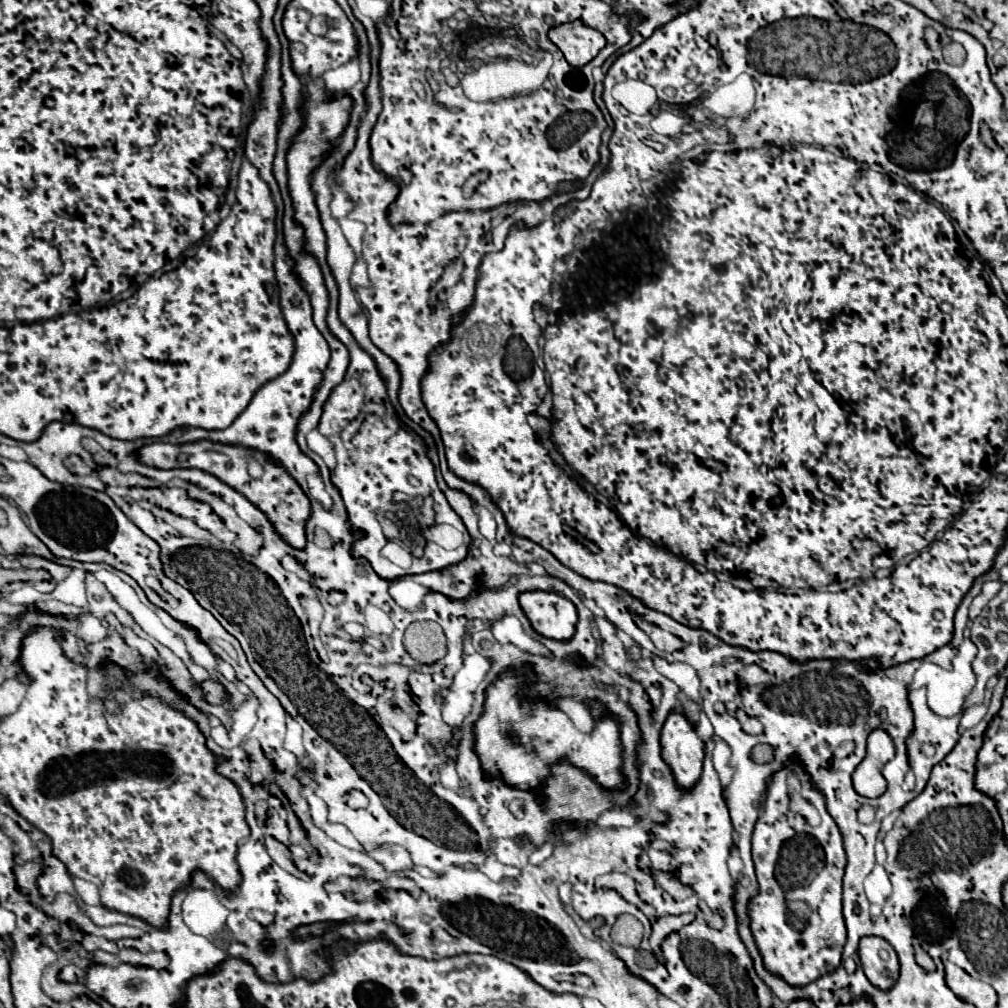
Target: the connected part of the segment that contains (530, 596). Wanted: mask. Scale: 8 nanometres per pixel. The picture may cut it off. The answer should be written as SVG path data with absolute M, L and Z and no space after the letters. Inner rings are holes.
M531 591L521 593L519 603L531 627L539 635L557 641L569 641L573 637L577 623L577 609L563 595Z

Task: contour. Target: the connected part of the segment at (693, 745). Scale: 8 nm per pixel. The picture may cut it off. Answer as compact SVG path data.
M671 713L661 729L661 757L669 765L679 789L689 791L701 777L703 741L697 729L679 713Z

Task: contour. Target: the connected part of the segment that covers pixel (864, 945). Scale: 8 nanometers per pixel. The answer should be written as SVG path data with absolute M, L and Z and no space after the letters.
M863 937L859 943L859 957L867 979L875 987L889 991L899 979L899 961L895 949L885 939Z

